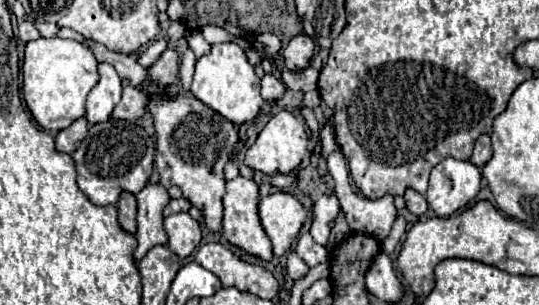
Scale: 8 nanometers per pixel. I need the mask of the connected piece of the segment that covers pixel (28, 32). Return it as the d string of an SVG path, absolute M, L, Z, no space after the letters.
M22 22L22 24L18 24L18 36L20 36L20 40L30 42L30 40L36 40L40 34L38 34L38 30L34 28L34 24Z

